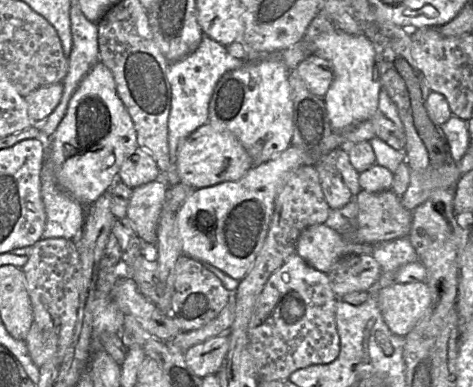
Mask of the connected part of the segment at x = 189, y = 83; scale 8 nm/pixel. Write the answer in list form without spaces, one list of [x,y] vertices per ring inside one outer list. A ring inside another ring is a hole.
[[[204,34],[197,49],[184,58],[172,62],[168,68],[171,88],[171,110],[168,119],[168,145],[171,168],[158,179],[169,185],[180,183],[176,172],[176,160],[180,143],[191,133],[209,121],[208,109],[211,96],[219,79],[228,71],[242,67],[247,62],[231,56],[227,48]]]

